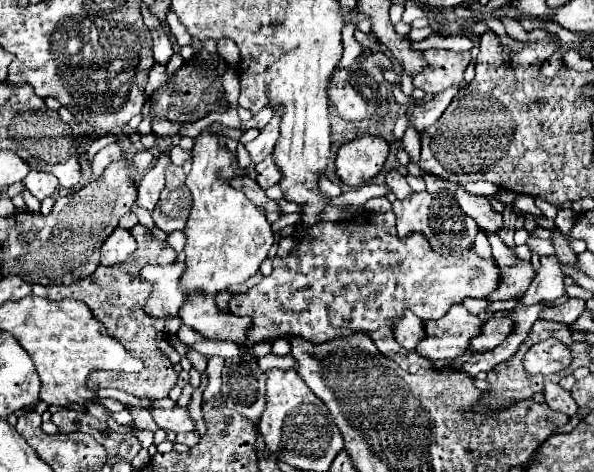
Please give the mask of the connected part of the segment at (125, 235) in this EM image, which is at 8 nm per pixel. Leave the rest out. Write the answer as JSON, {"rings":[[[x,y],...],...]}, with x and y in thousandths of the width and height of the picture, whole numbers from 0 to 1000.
{"rings":[[[197,481],[170,523],[170,561],[207,557],[214,540],[221,540],[227,528],[231,528],[231,515],[217,498],[217,489]]]}

